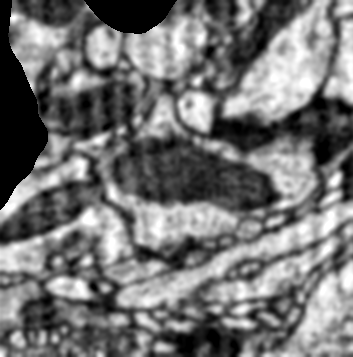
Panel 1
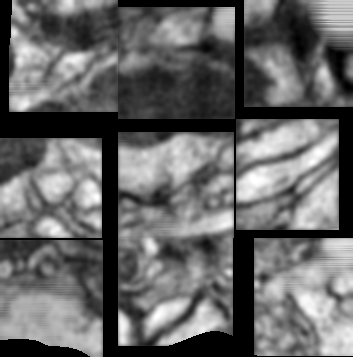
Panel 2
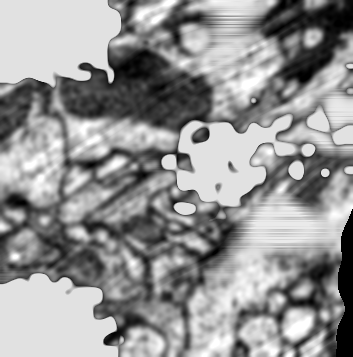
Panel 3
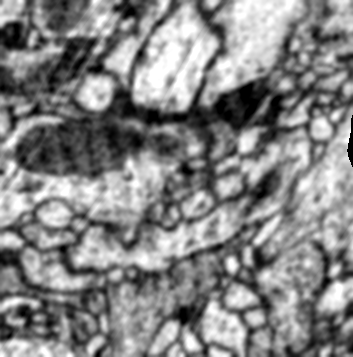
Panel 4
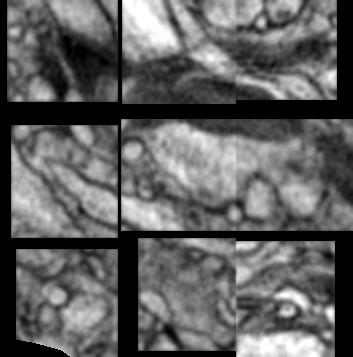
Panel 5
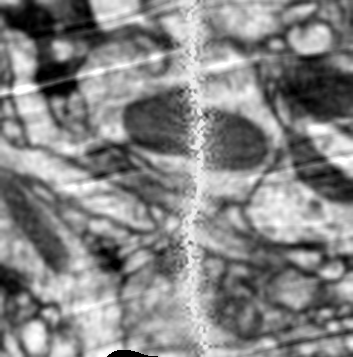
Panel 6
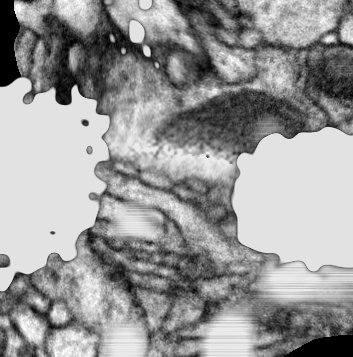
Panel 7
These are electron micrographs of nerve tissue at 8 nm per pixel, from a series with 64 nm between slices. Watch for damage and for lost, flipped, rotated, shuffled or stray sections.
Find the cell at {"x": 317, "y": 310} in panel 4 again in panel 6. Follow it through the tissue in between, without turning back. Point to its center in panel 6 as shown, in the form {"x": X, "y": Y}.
{"x": 36, "y": 337}

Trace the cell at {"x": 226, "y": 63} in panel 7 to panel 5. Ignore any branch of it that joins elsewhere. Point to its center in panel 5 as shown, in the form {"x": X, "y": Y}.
{"x": 211, "y": 56}

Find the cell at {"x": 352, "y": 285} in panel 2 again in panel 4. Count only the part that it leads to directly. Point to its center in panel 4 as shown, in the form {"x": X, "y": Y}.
{"x": 256, "y": 318}

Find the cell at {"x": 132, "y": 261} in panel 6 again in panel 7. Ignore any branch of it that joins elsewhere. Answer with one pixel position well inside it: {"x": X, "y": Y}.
{"x": 170, "y": 273}

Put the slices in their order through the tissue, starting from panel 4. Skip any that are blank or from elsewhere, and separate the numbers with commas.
4, 5, 2, 1, 7, 3, 6

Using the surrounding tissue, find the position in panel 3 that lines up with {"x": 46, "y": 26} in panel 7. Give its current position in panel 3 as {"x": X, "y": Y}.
{"x": 351, "y": 8}

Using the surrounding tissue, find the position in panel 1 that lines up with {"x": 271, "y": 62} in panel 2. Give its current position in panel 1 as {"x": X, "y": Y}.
{"x": 277, "y": 172}

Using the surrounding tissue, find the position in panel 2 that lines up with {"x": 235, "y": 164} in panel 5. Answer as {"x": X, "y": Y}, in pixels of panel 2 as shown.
{"x": 128, "y": 172}

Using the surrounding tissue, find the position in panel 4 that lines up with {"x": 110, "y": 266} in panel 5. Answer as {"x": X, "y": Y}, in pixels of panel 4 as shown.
{"x": 206, "y": 285}

